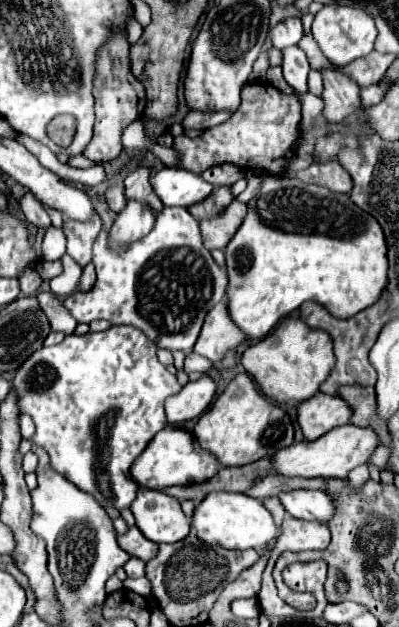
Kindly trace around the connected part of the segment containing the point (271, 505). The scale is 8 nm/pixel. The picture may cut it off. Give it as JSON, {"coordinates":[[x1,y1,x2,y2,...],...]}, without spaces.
{"coordinates":[[266,497,266,499,262,499,262,503,264,503,264,505,268,507,268,511,274,515,276,523,282,523,282,519,284,519,286,511,284,511,284,507,282,507,280,499,278,499,278,497]]}

